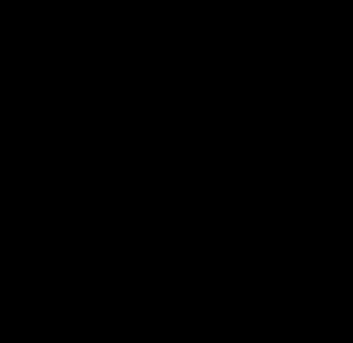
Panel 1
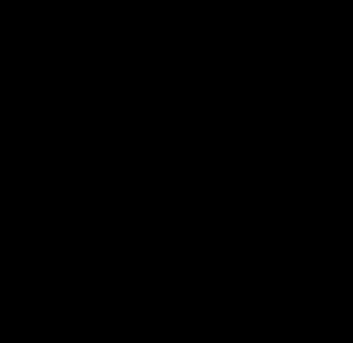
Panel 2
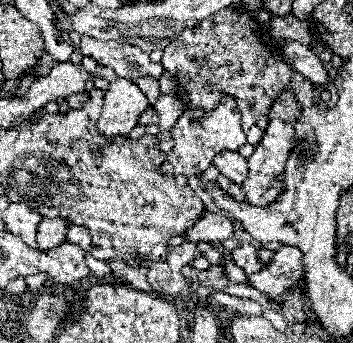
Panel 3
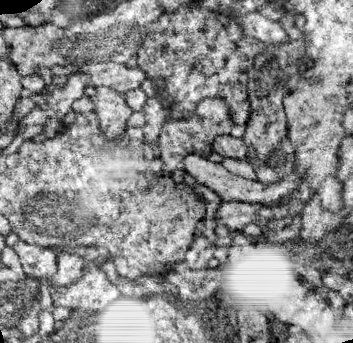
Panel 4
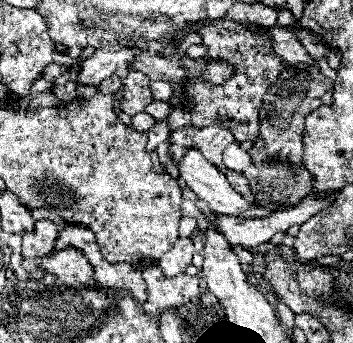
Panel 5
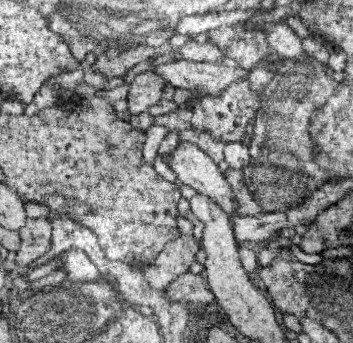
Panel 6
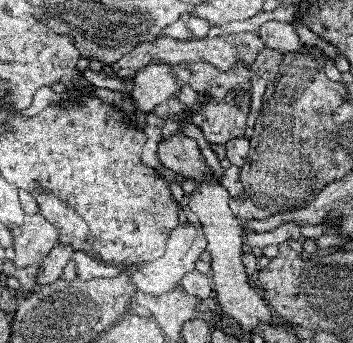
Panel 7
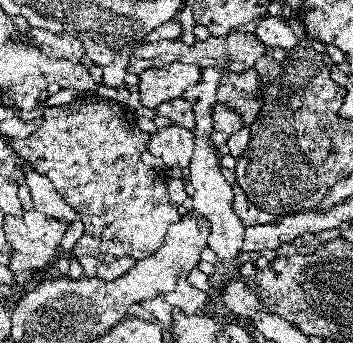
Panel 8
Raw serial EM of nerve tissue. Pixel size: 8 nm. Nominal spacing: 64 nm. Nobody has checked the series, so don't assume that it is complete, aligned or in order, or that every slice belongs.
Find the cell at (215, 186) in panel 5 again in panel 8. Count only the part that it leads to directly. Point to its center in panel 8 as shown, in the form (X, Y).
(174, 143)

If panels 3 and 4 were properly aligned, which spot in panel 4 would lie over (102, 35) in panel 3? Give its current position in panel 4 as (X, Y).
(69, 59)

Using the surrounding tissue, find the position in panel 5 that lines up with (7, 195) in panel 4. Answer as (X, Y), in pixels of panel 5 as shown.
(7, 151)

